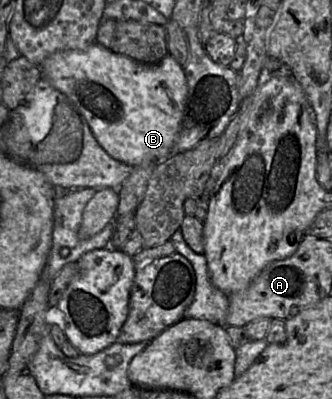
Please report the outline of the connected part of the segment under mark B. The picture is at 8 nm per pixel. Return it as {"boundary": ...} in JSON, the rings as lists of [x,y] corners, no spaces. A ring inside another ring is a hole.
{"boundary":[[[94,42],[83,50],[57,51],[40,66],[50,84],[71,99],[84,115],[100,146],[114,159],[133,167],[157,165],[175,151],[188,87],[184,68],[171,55],[153,64],[145,64]]]}

